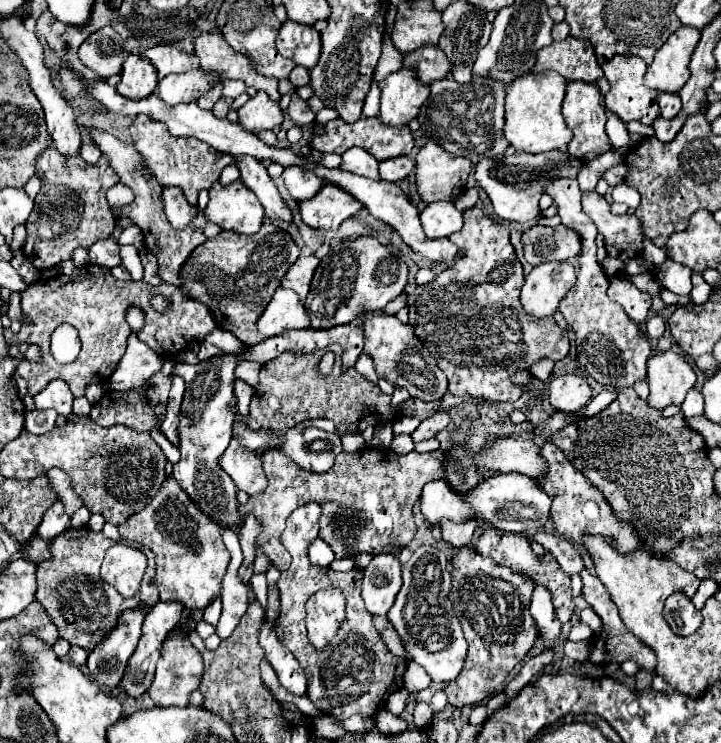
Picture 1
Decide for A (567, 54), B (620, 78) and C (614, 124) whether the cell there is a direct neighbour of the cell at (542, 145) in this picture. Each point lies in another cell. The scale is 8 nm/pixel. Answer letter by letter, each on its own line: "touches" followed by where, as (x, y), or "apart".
A: touches (551, 70)
B: apart
C: apart

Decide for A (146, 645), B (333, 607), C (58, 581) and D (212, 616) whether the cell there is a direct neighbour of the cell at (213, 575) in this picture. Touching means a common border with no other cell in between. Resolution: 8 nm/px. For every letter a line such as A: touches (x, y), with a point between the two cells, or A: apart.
A: touches (173, 600)
B: apart
C: touches (153, 558)
D: touches (211, 601)

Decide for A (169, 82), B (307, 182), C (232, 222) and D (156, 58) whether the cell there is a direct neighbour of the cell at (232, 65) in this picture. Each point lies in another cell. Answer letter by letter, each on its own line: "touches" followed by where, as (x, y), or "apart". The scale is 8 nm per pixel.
A: touches (211, 73)
B: apart
C: apart
D: touches (197, 60)

